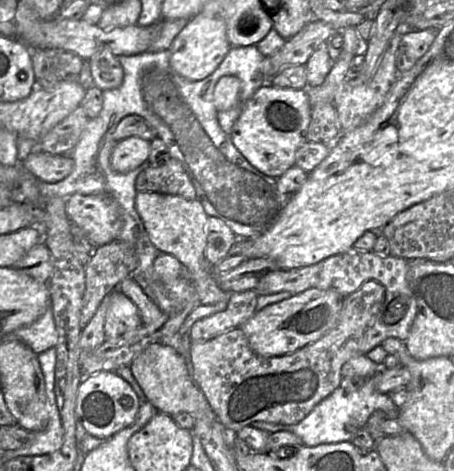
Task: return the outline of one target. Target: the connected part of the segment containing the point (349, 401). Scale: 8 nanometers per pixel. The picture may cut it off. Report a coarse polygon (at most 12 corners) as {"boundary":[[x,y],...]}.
{"boundary":[[374,377],[355,391],[336,388],[289,431],[303,445],[352,442],[374,411],[398,409]]}

